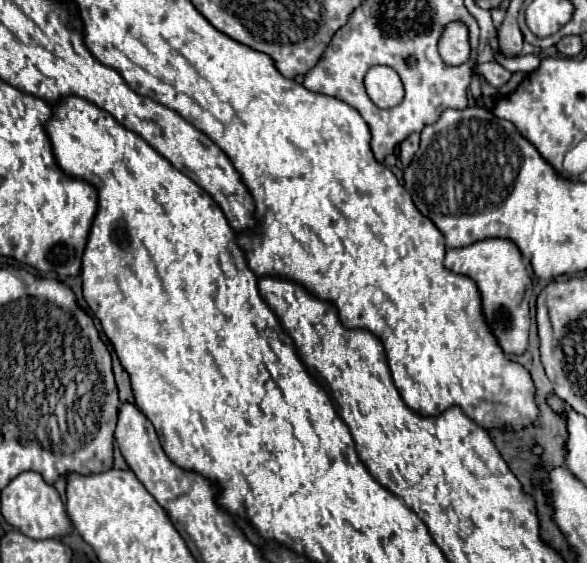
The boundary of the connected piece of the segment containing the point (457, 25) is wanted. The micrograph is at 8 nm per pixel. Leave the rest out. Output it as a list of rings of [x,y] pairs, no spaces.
[[[452,22],[444,28],[444,34],[440,38],[440,56],[446,64],[458,66],[464,64],[470,56],[470,44],[468,44],[468,28],[462,22]]]

